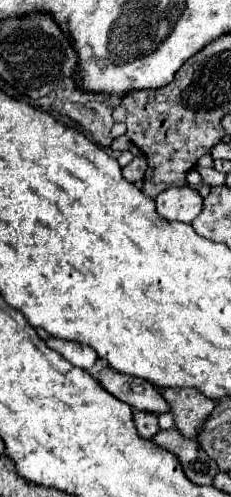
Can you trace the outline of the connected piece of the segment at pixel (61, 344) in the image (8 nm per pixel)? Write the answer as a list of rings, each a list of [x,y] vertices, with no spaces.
[[[49,338],[47,346],[53,348],[55,352],[63,354],[73,366],[79,366],[79,368],[85,368],[85,370],[89,370],[97,360],[97,352],[93,348],[89,348],[85,344],[79,344],[79,342],[73,342],[73,340]]]

